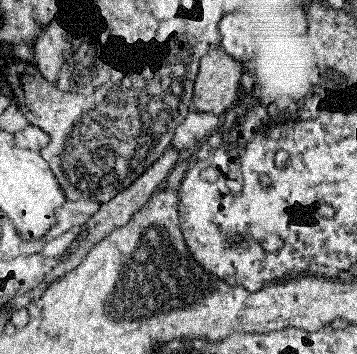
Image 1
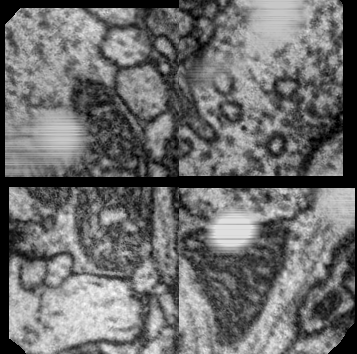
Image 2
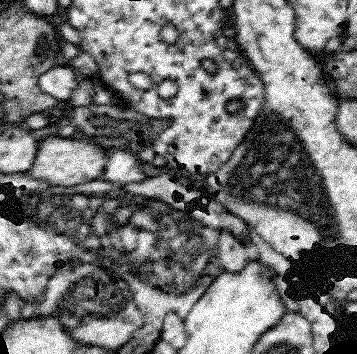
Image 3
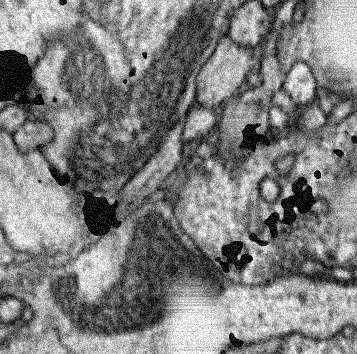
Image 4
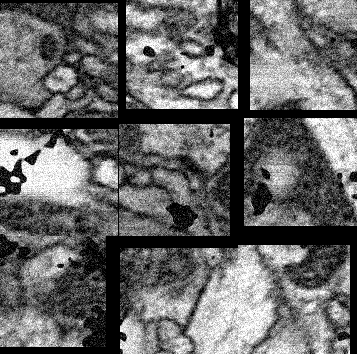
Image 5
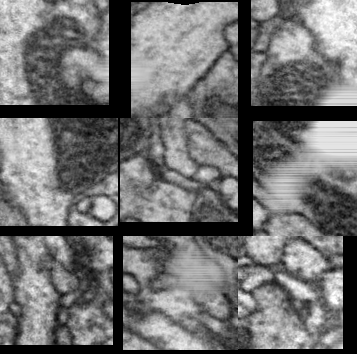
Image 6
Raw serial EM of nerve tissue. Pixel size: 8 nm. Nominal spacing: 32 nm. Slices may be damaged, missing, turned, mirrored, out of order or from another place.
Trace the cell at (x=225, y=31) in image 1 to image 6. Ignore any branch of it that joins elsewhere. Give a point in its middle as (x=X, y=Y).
(x=299, y=260)

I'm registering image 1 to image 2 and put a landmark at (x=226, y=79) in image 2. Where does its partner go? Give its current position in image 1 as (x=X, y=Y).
(x=287, y=161)

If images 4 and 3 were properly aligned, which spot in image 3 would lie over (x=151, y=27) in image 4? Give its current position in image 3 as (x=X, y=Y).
(x=26, y=245)

